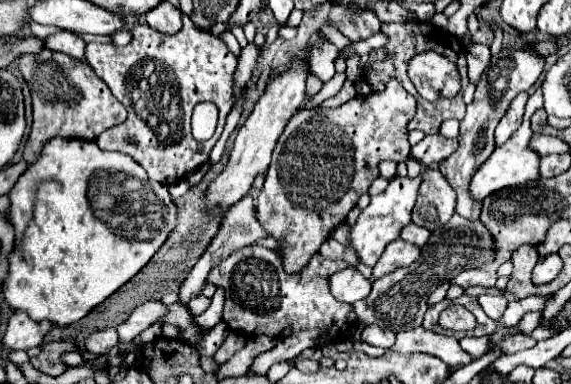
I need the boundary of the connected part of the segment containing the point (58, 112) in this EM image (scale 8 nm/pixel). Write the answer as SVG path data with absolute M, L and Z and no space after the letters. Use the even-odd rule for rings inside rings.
M40 50L38 54L22 54L20 60L20 72L24 74L24 80L30 86L32 92L32 104L34 104L34 124L28 138L28 144L24 148L24 160L36 162L44 142L52 138L78 138L78 140L96 140L98 134L104 130L122 124L126 120L126 108L110 94L110 88L90 70L86 62L80 62L76 58L70 58L62 52L52 50ZM68 90L76 90L76 100L44 100L42 92L46 94L66 94Z

